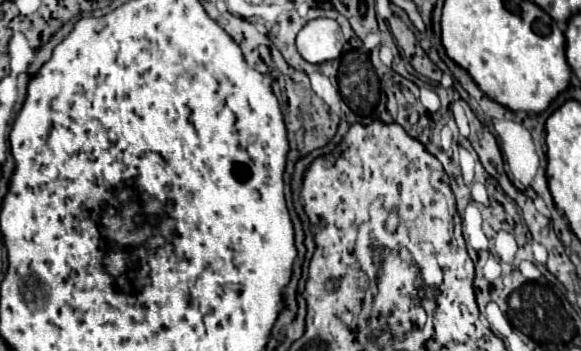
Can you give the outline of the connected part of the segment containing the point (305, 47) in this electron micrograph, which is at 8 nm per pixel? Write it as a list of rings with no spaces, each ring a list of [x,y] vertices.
[[[311,20],[297,34],[297,50],[311,64],[335,60],[343,50],[343,32],[339,30],[339,24],[335,20]]]

